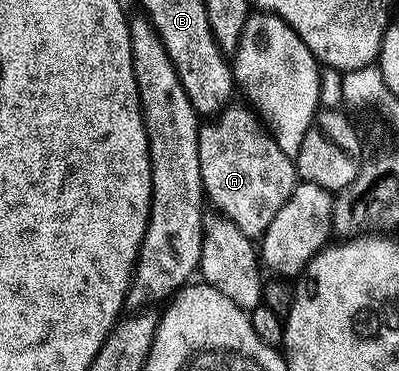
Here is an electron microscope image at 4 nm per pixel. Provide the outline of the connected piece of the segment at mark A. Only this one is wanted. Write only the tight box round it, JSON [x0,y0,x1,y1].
[198,105,299,240]

